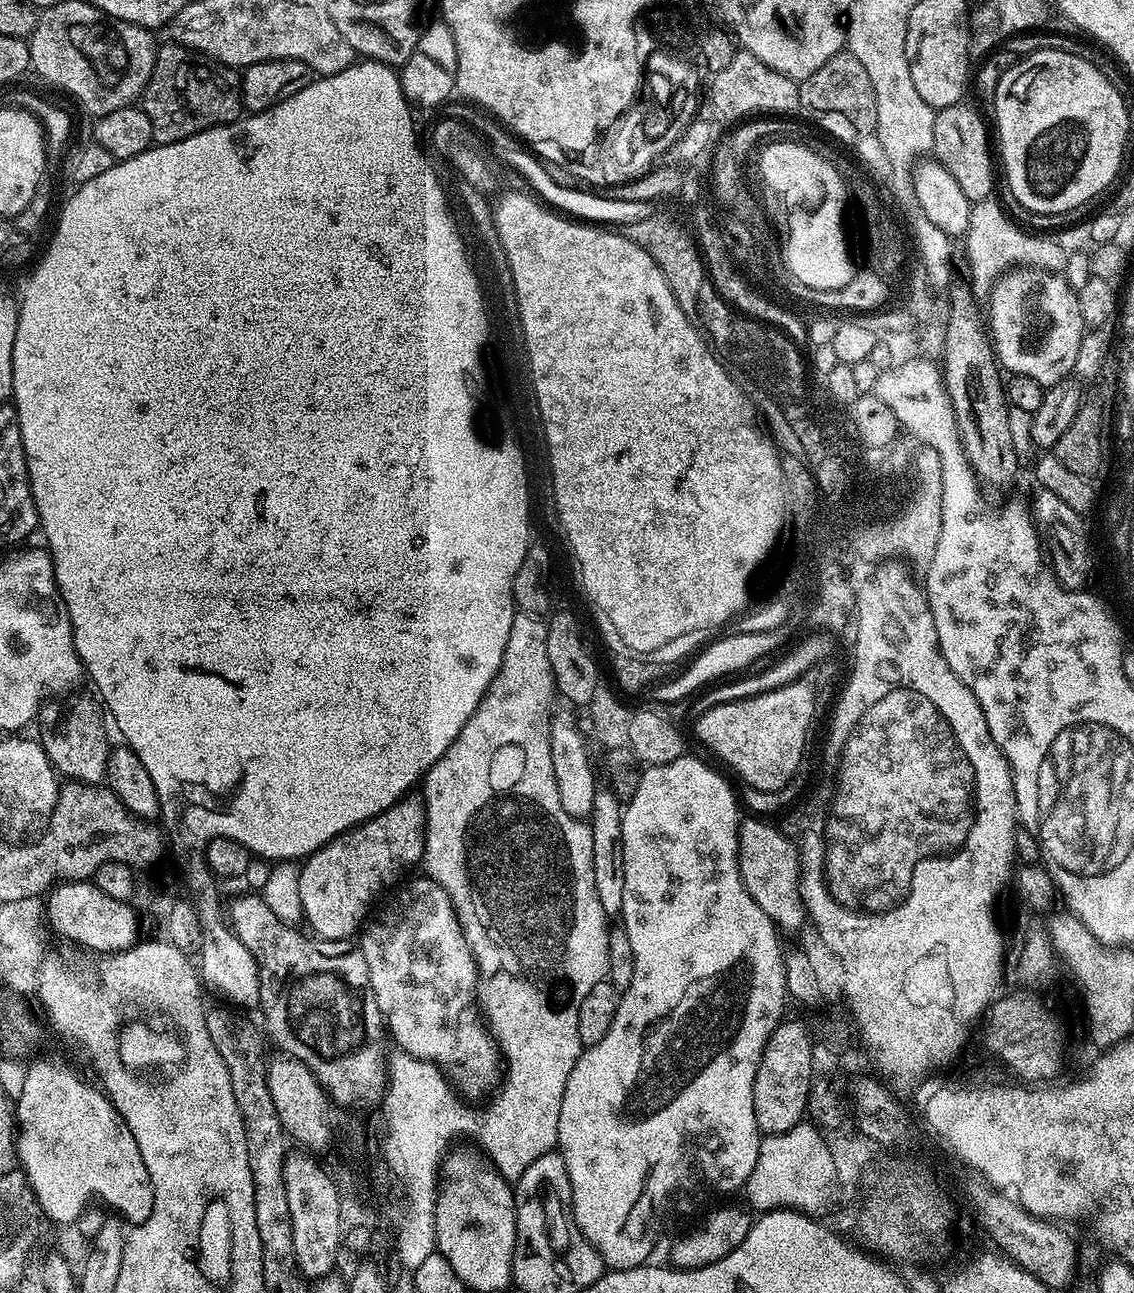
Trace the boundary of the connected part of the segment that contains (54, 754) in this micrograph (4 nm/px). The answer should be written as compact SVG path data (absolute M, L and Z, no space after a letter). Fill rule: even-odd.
M80 700L77 704L70 705L64 713L51 707L43 709L42 721L44 720L45 728L38 734L38 740L43 745L52 767L65 781L99 785L108 774L110 751L108 732L104 729L105 717L101 709L96 709L88 700Z

